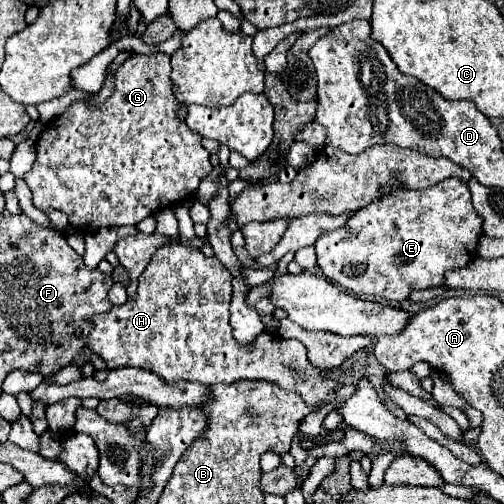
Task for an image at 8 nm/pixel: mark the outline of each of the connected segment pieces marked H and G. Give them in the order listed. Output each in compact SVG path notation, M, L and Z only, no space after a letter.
M185 243L163 245L141 273L135 297L129 297L125 305L113 305L103 315L93 315L93 329L85 347L95 351L107 363L107 369L143 367L167 383L185 379L229 385L239 379L263 379L299 391L309 405L331 403L341 385L325 377L325 371L309 365L301 341L261 333L255 349L237 345L229 325L231 281L231 273L217 257L205 257Z
M135 53L115 71L115 91L103 105L93 109L89 99L79 101L49 123L37 141L37 161L33 169L23 175L33 193L35 207L41 211L59 209L69 217L69 223L75 229L81 233L93 233L101 227L137 225L147 215L193 197L213 165L209 161L209 151L201 145L199 133L191 131L177 119L179 101L175 99L169 75L169 55Z

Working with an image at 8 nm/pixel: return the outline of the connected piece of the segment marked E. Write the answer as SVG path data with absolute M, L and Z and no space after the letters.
M453 177L429 189L393 191L357 211L341 229L315 243L323 277L355 295L405 301L415 289L437 287L445 269L465 267L477 257L481 217L473 211L471 191Z

